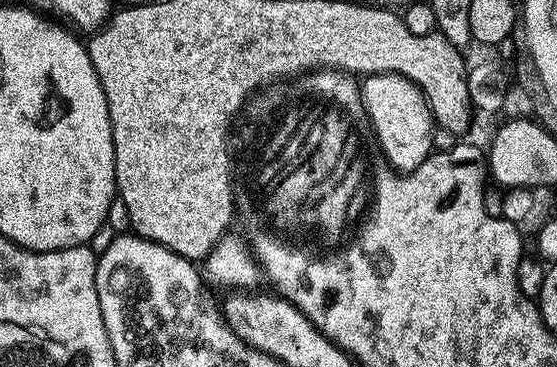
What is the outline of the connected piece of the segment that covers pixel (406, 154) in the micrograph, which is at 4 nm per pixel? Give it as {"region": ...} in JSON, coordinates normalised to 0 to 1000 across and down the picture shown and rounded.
{"region":[[[713,202],[654,207],[646,229],[652,232],[645,240],[645,262],[652,270],[652,294],[659,302],[661,322],[666,324],[666,349],[680,379],[680,403],[689,425],[686,433],[711,471],[740,469],[777,411],[774,292],[767,286],[759,248],[725,207]]]}

